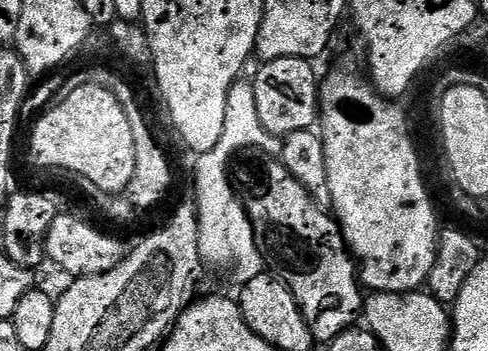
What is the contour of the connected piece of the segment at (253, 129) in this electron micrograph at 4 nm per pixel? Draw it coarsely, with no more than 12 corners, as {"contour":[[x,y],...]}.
{"contour":[[253,83],[227,94],[222,138],[196,160],[200,259],[265,275],[256,225],[228,176],[243,148],[281,155]]}

